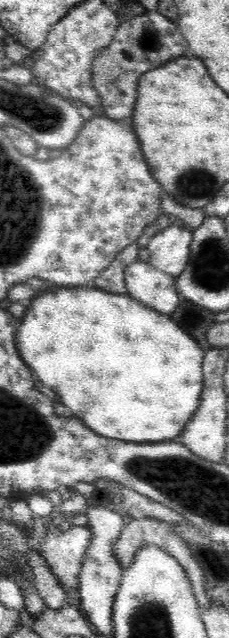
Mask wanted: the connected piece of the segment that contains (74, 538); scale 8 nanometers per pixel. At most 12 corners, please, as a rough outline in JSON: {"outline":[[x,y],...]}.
{"outline":[[51,521],[37,551],[65,593],[79,586],[89,527]]}

